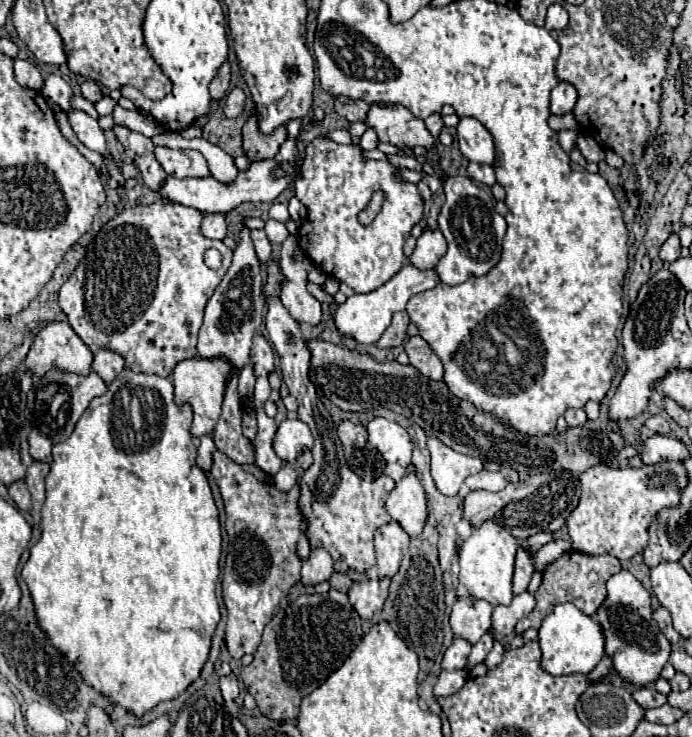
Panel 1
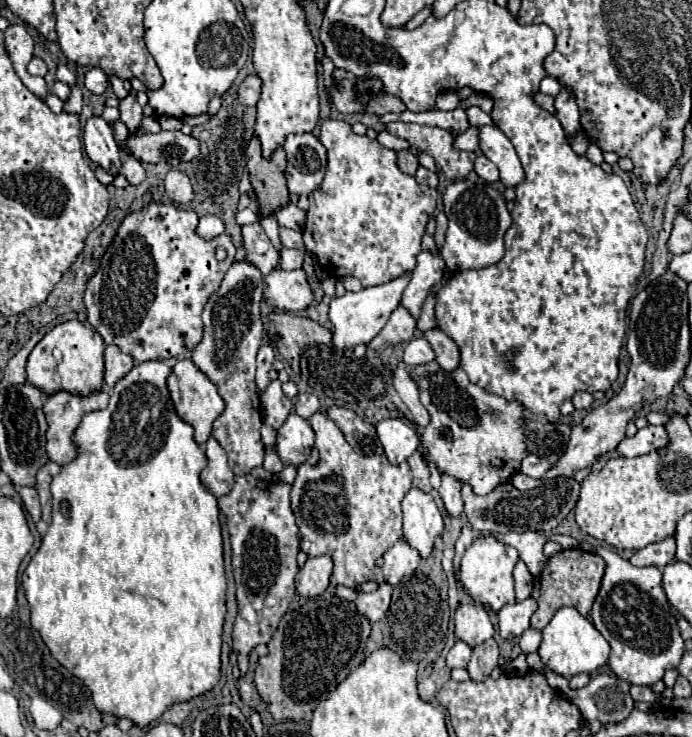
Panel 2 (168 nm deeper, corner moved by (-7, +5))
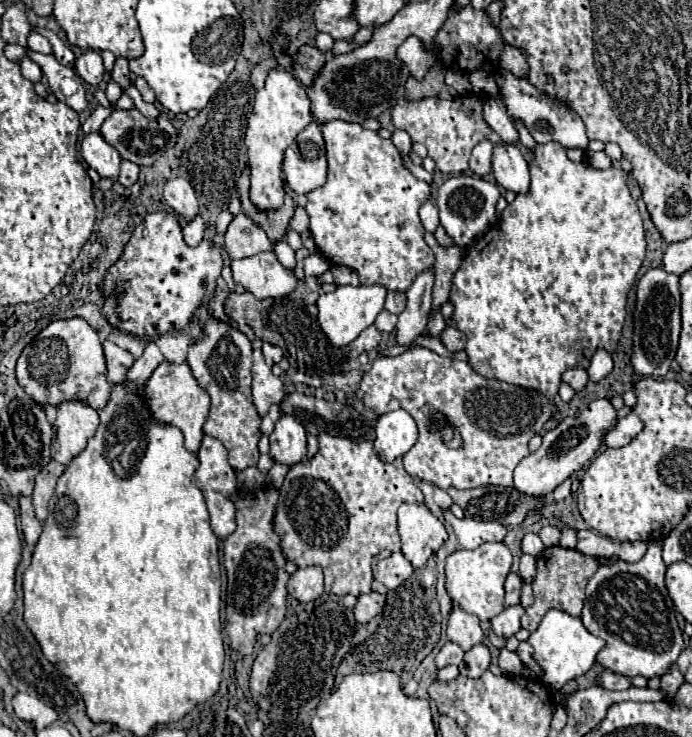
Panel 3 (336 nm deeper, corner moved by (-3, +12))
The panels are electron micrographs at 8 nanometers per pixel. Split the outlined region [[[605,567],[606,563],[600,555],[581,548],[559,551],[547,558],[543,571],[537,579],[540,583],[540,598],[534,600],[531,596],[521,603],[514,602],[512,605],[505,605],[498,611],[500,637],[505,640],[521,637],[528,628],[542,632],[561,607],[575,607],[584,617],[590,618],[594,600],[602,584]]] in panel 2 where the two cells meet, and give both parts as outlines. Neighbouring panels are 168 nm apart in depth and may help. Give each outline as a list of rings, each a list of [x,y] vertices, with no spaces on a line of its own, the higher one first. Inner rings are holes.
[[[581,548],[559,551],[547,558],[543,571],[537,579],[540,583],[540,598],[537,600],[536,611],[530,618],[530,628],[542,632],[558,609],[567,606],[575,607],[584,617],[590,618],[594,600],[602,584],[605,567],[606,563],[600,555]]]
[[[532,596],[521,603],[514,602],[502,607],[497,613],[500,637],[505,640],[521,637],[522,633],[530,628],[530,618],[536,608],[537,600]]]

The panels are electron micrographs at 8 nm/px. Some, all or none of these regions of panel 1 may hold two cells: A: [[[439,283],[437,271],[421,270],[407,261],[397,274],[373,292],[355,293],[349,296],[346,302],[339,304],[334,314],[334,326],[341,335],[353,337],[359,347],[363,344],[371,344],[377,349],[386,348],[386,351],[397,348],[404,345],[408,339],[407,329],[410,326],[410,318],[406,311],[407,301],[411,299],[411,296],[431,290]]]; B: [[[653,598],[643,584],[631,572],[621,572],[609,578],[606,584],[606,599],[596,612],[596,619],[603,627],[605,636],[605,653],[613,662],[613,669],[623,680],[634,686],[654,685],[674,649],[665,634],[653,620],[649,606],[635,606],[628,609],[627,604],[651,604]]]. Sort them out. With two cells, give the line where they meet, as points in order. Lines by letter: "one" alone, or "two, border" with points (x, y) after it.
A: two, border (405, 310), (399, 310), (391, 317), (390, 323), (378, 338), (375, 346)
B: one

